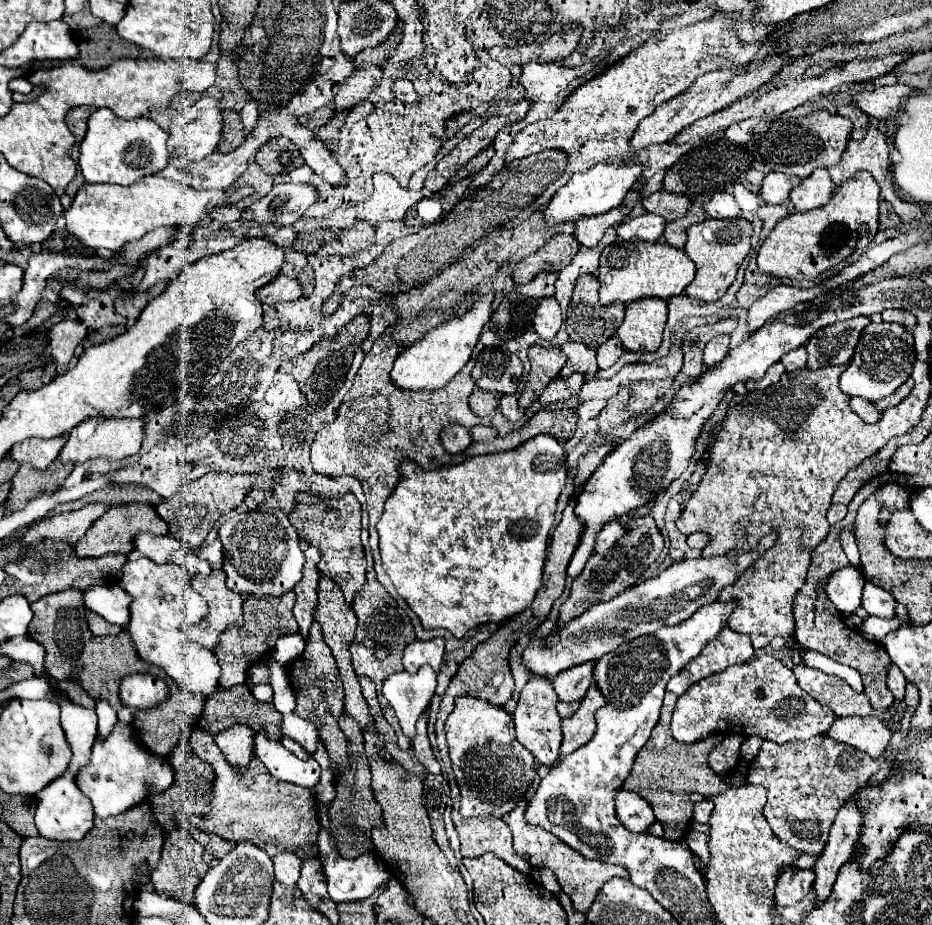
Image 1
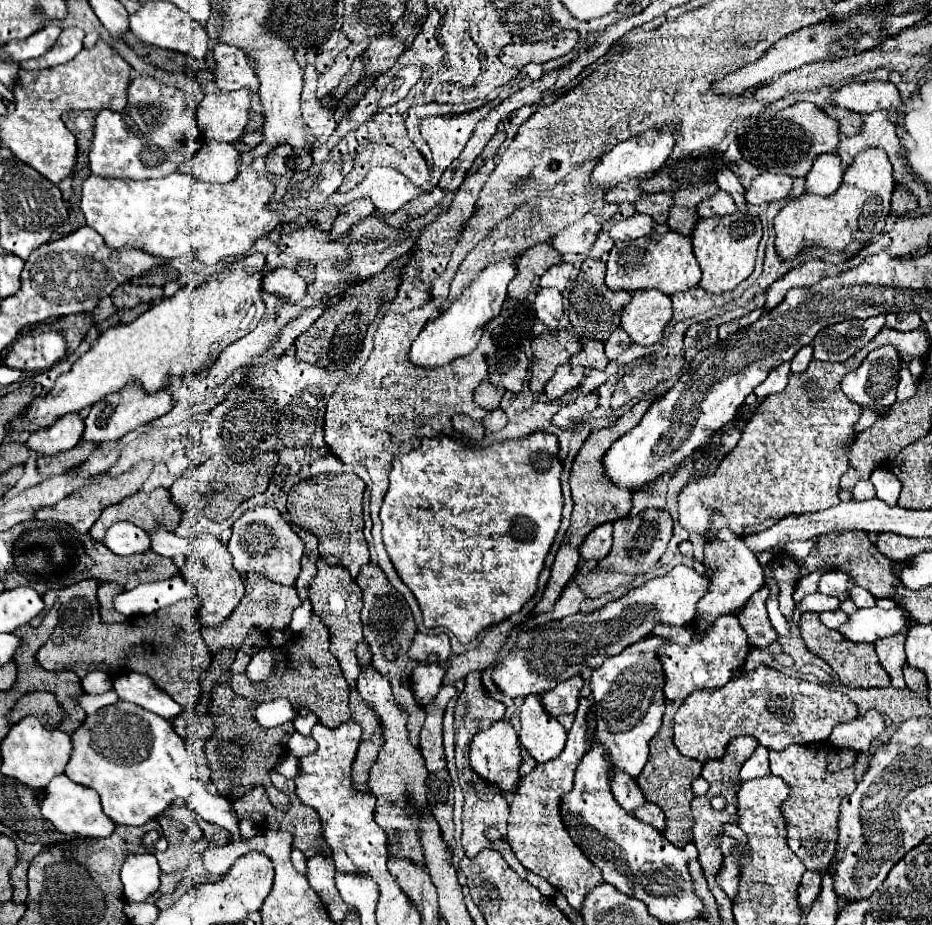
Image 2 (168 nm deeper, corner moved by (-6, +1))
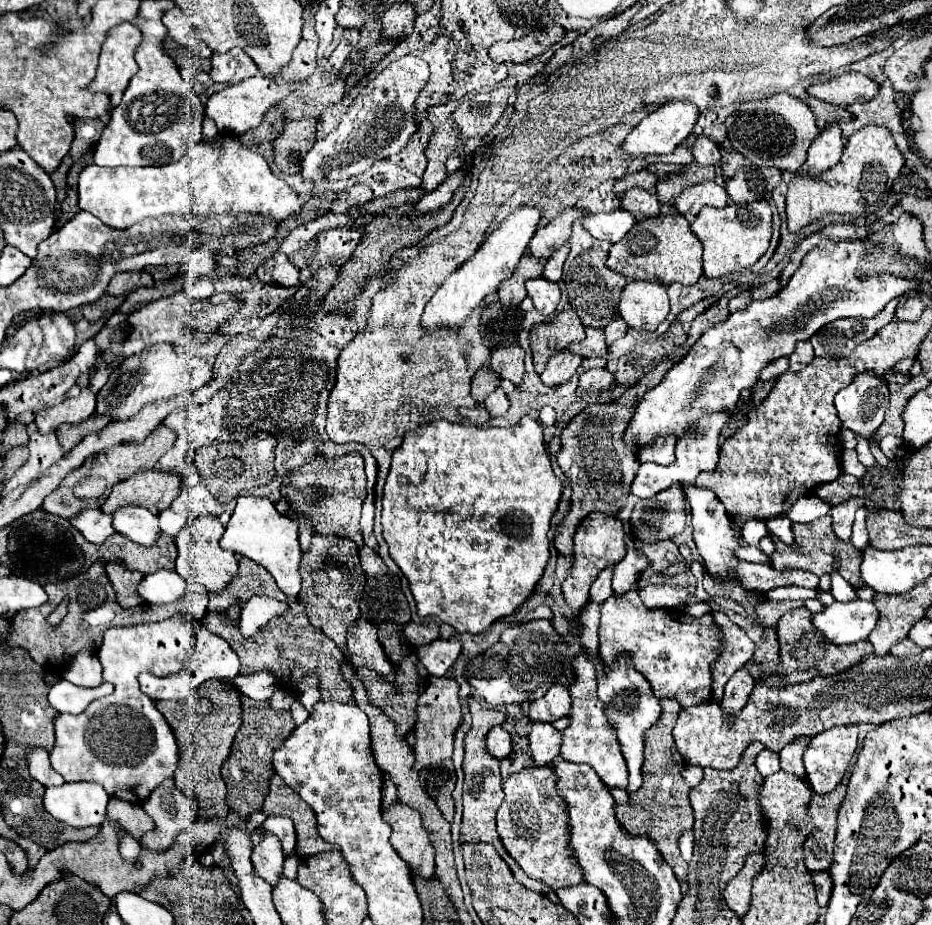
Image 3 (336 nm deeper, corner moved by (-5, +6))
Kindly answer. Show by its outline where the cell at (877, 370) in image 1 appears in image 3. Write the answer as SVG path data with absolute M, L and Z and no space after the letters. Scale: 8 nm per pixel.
M871 370L859 372L851 384L835 396L835 408L843 428L865 436L867 440L881 426L889 402L889 382Z

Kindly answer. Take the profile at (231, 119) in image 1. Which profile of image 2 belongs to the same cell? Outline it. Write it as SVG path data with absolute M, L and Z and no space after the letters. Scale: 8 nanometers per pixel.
M252 113L250 123L248 123L248 127L246 127L244 131L246 131L246 133L234 143L234 147L236 147L240 153L248 153L248 151L252 151L254 147L258 147L258 145L264 141L262 123L254 117L254 113Z

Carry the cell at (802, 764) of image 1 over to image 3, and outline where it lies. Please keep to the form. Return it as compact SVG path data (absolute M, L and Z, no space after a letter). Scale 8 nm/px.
M839 784L835 790L827 794L817 794L811 790L811 802L807 804L807 812L815 824L813 832L807 836L803 844L805 866L809 870L829 870L833 856L833 840L837 826L837 808L845 796L845 784Z

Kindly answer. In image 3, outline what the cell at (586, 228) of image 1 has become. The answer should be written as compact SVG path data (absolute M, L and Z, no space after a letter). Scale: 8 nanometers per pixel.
M583 208L563 210L553 222L549 222L547 226L543 226L535 232L535 238L531 238L529 252L539 260L547 260L559 246L569 242L573 222L583 218L585 214L587 214L587 210L583 210Z

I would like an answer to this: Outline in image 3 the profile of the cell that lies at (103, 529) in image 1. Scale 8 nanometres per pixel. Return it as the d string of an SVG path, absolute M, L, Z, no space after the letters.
M147 470L131 476L113 486L111 496L103 502L101 510L113 514L123 506L143 506L153 514L159 514L171 506L171 502L179 496L181 476L171 472Z

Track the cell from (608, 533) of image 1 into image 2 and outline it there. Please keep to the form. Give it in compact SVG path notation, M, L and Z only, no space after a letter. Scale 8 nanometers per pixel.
M604 523L586 535L584 543L580 545L580 557L582 559L604 559L606 553L612 549L612 523Z

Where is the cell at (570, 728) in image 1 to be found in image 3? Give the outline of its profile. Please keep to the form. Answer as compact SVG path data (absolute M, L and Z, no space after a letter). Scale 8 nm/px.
M553 764L525 768L503 782L505 800L497 810L497 832L507 852L517 860L527 876L545 882L553 890L583 882L583 870L575 862L569 846L567 802L559 794Z

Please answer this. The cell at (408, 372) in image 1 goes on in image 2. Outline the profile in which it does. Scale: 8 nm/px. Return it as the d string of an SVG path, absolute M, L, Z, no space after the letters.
M506 257L500 259L488 267L484 267L478 277L462 291L462 295L438 317L430 319L422 333L414 339L412 349L410 349L410 359L412 363L420 367L438 367L444 363L452 363L452 359L458 359L460 355L468 355L474 351L482 327L500 313L502 303L506 299L506 287L516 275L516 257Z

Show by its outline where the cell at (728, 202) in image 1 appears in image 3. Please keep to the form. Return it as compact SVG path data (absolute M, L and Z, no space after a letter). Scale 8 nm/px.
M701 182L697 186L683 190L681 196L673 198L673 204L681 214L697 216L703 206L725 208L727 206L727 192L717 182Z

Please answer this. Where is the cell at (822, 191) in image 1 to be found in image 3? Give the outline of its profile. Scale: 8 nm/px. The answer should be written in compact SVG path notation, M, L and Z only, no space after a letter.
M827 126L811 144L809 158L807 158L807 174L815 178L825 170L829 170L831 166L835 166L835 162L839 162L843 154L843 148L845 148L845 142L841 136L841 128Z

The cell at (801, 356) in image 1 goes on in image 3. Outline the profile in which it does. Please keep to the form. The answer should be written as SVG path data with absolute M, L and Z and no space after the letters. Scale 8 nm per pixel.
M799 342L797 348L793 350L793 354L789 356L789 364L791 364L791 370L801 370L811 358L813 358L813 346L809 342Z

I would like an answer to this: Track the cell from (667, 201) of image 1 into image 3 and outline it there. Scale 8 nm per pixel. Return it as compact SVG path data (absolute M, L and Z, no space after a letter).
M631 188L621 196L621 208L631 212L637 220L653 218L659 214L659 200L657 194L651 194L643 188Z

